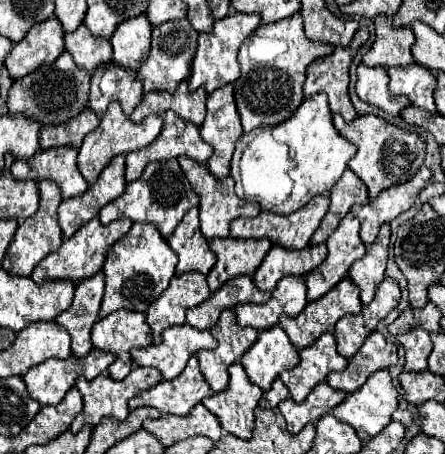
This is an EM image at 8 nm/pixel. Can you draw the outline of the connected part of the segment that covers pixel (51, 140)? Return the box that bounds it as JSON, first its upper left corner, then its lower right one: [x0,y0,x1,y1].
[39,112,99,150]

